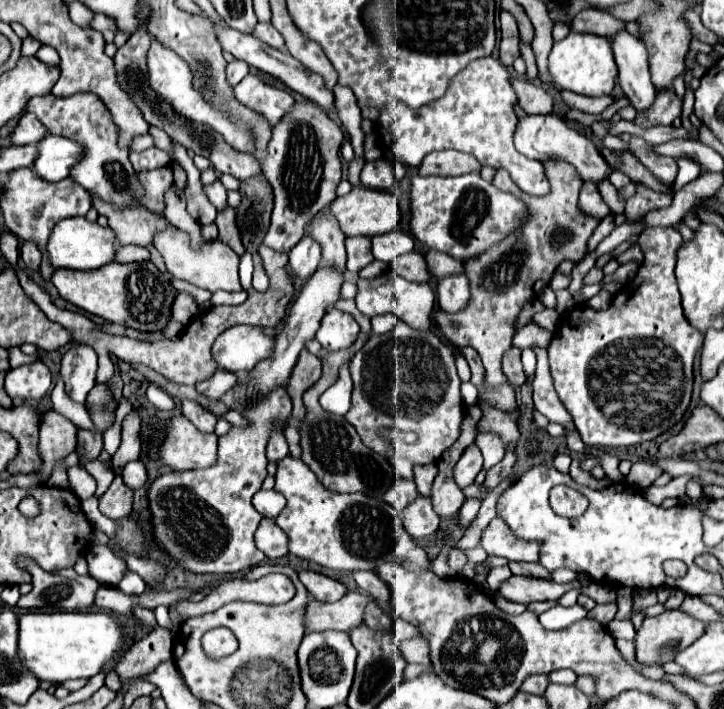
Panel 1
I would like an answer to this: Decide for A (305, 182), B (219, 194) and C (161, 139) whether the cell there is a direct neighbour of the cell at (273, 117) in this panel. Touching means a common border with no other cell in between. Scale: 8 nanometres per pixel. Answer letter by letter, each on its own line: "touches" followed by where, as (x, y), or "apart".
A: touches (284, 116)
B: apart
C: apart

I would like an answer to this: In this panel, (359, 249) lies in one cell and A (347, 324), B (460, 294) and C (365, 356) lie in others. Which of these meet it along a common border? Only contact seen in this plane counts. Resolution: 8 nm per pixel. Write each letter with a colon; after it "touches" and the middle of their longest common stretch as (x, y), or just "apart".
A: apart
B: apart
C: apart

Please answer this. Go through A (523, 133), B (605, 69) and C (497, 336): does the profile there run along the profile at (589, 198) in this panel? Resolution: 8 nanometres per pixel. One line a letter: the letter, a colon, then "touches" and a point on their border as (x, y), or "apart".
A: touches (590, 181)
B: apart
C: touches (580, 208)

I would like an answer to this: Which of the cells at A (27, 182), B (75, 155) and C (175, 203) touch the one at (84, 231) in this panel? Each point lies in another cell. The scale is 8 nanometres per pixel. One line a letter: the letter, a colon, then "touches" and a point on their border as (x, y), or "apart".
A: touches (54, 226)
B: apart
C: apart

